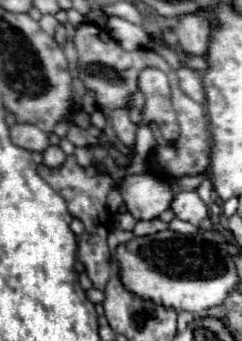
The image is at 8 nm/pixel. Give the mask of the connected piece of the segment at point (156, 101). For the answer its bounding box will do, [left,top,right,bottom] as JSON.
[138,68,178,142]

